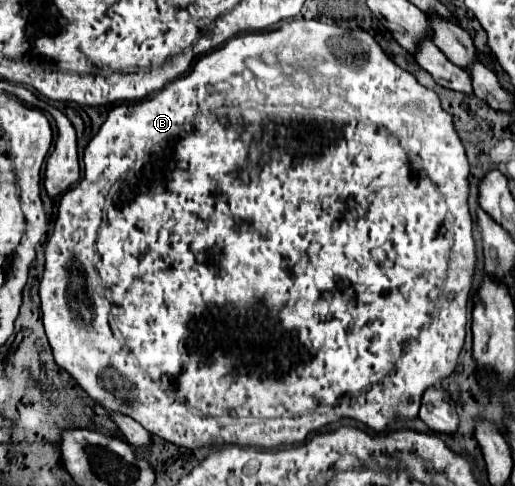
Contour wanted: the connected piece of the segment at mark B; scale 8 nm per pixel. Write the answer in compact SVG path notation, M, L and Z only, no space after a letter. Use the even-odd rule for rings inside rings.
M289 21L277 31L257 31L257 33L245 33L239 37L233 37L223 47L199 57L195 65L183 73L181 77L169 81L161 91L153 93L151 97L143 101L123 103L117 105L107 121L101 125L99 133L89 141L83 153L85 173L81 183L75 185L75 189L69 189L61 201L59 201L59 213L55 219L53 235L49 237L45 245L45 271L43 279L39 283L39 297L41 297L41 311L43 311L43 323L45 333L49 337L49 345L53 349L55 363L63 367L67 373L75 377L75 381L93 397L99 405L105 409L115 409L121 413L127 413L135 421L143 425L151 435L157 435L169 443L175 443L179 447L207 447L207 445L257 445L257 447L277 447L281 443L301 443L311 431L317 431L329 423L335 423L343 417L357 419L365 425L369 425L375 431L383 431L395 417L415 417L421 405L421 395L427 387L437 385L443 377L451 375L451 371L457 365L457 357L461 353L463 341L465 341L465 323L467 323L467 299L471 291L471 277L475 269L475 243L471 237L471 215L467 207L467 175L469 175L469 163L465 157L465 149L453 129L453 121L449 113L441 109L439 97L425 89L415 81L413 75L409 75L405 69L397 67L377 45L377 41L363 29L345 29L339 25L327 25L321 21ZM343 115L347 121L363 121L363 123L335 123L341 121ZM361 395L361 401L339 401L343 397L355 397Z

